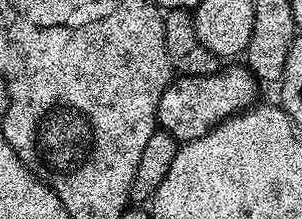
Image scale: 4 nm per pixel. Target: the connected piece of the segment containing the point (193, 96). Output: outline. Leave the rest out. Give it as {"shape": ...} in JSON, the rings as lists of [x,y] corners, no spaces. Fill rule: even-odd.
{"shape":[[[237,63],[230,65],[233,65],[230,69],[222,68],[206,77],[178,76],[170,81],[163,91],[163,99],[159,99],[158,126],[171,134],[177,142],[184,143],[207,135],[207,131],[211,131],[219,122],[250,108],[258,100],[259,82],[248,68],[240,64],[237,66]]]}

